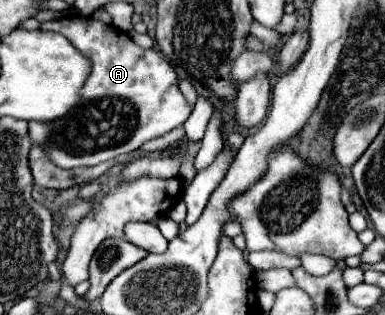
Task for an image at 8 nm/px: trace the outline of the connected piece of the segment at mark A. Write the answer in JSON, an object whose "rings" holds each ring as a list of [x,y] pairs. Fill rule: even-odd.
{"rings":[[[61,17],[55,21],[41,23],[43,31],[55,31],[65,35],[79,51],[83,51],[93,61],[93,71],[83,85],[83,99],[79,105],[75,105],[63,119],[57,119],[55,123],[35,123],[29,121],[29,135],[35,145],[43,145],[49,159],[59,167],[91,167],[99,165],[107,159],[113,159],[123,153],[131,153],[139,149],[145,141],[165,135],[167,131],[175,129],[177,125],[183,125],[187,117],[191,115],[193,107],[187,103],[183,93],[179,91],[177,73],[171,67],[171,63],[157,53],[155,49],[141,49],[131,41],[129,35],[123,31],[117,31],[111,25],[105,25],[93,17]]]}

